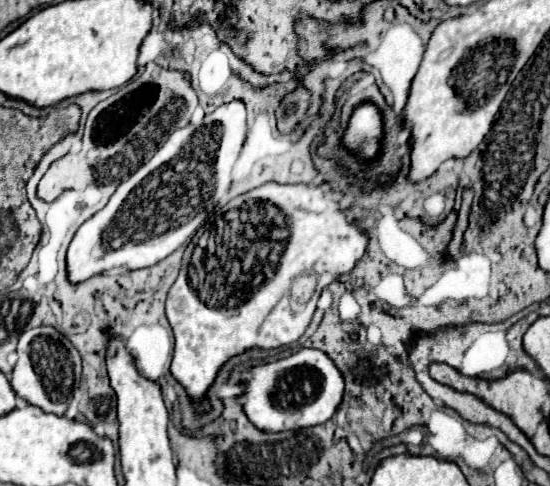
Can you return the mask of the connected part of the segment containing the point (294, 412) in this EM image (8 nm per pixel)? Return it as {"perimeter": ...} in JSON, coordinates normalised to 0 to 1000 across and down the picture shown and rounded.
{"perimeter":[[[551,716],[525,737],[456,757],[442,790],[442,844],[449,860],[482,889],[515,889],[595,868],[620,831],[627,798],[624,770],[605,741],[591,724],[569,716]]]}

